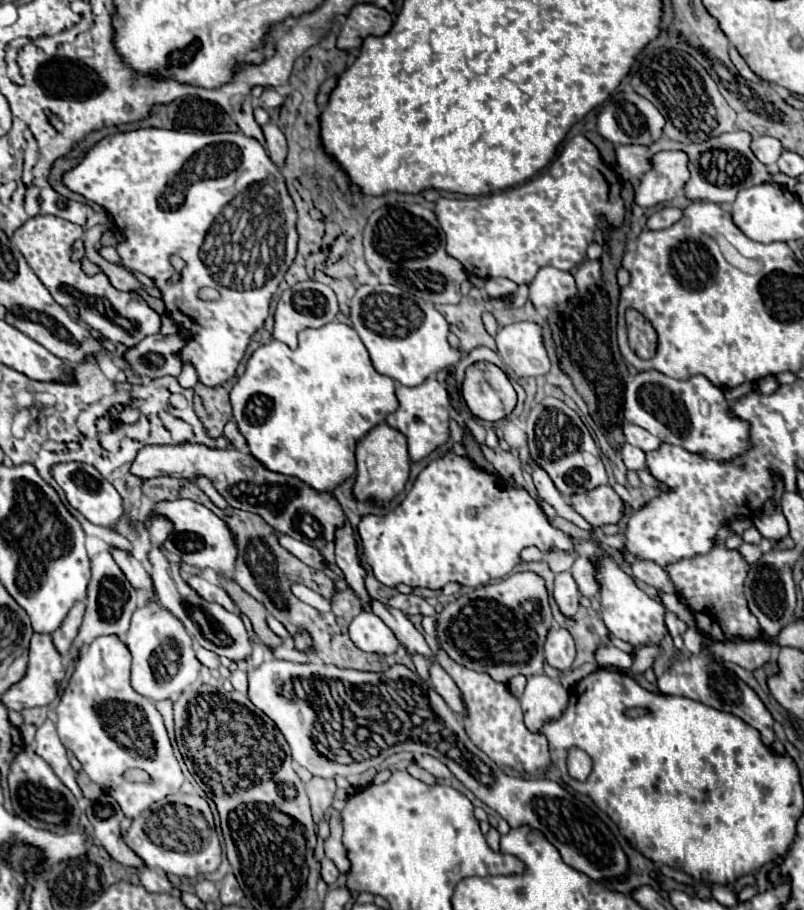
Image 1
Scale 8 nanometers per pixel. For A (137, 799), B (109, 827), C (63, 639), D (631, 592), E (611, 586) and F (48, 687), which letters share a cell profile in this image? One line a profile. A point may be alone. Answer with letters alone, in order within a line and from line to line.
A
B
C
D E
F

